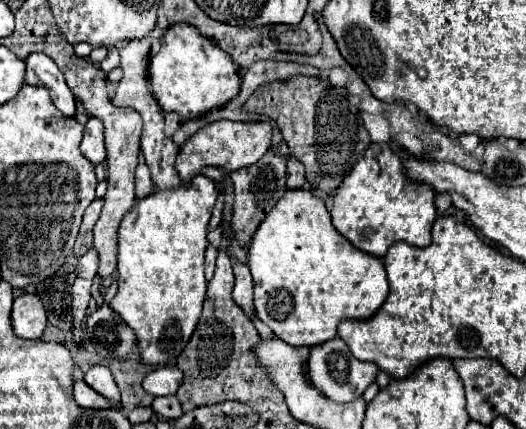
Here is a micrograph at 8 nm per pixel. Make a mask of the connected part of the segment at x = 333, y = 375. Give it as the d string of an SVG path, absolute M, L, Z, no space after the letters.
M333 338L329 342L313 346L311 354L309 354L309 376L311 376L311 382L327 398L331 398L335 402L351 402L351 400L359 398L359 396L363 396L363 392L367 390L367 386L375 382L377 372L379 372L377 364L357 360L349 352L347 344L341 338Z

